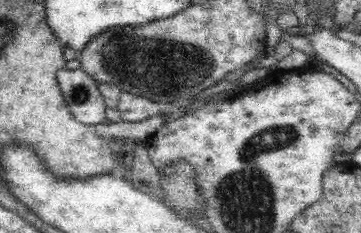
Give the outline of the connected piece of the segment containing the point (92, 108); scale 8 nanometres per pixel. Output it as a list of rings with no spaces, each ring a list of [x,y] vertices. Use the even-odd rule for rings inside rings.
[[[79,69],[57,71],[57,80],[67,106],[73,116],[83,125],[97,125],[106,118],[108,106],[99,92],[98,81]]]

